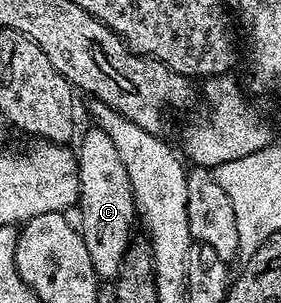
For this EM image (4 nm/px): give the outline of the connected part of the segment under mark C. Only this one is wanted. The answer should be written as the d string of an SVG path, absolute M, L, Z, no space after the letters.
M91 127L76 145L78 163L78 203L77 212L82 212L80 232L88 247L88 255L92 255L92 267L99 278L117 278L126 248L130 246L134 225L136 229L136 210L132 183L128 179L128 171L120 159L120 151L116 151L116 143L108 139L108 135L97 127Z

